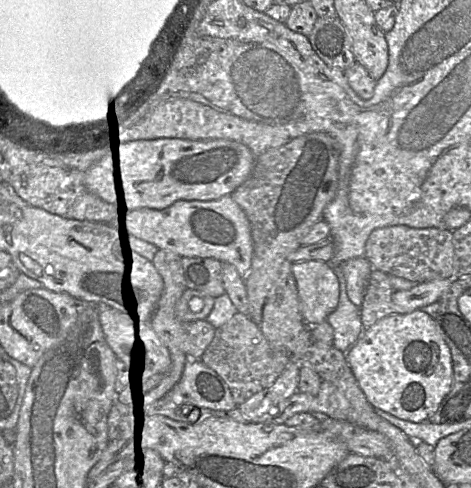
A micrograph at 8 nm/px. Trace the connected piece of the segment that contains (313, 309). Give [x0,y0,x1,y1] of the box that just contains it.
[292,260,339,325]

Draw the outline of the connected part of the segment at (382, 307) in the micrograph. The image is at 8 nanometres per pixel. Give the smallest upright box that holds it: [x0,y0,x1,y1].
[360,269,405,328]

